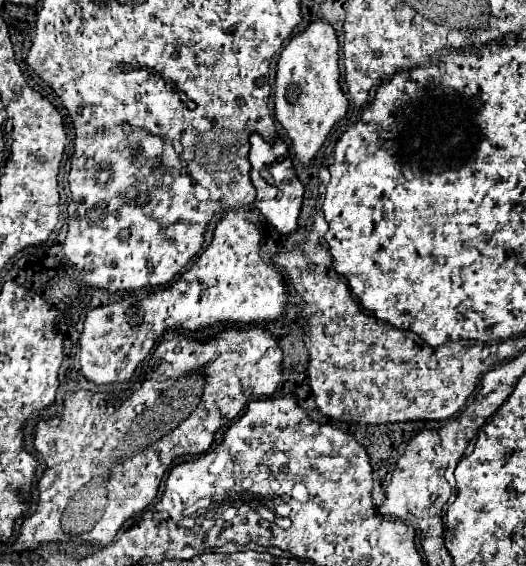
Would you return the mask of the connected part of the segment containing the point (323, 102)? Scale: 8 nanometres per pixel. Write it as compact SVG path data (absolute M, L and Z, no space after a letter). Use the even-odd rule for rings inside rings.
M314 21L304 33L298 33L282 49L276 71L274 115L294 143L292 149L302 165L312 165L324 145L330 129L346 115L348 99L340 89L338 41L326 21Z

